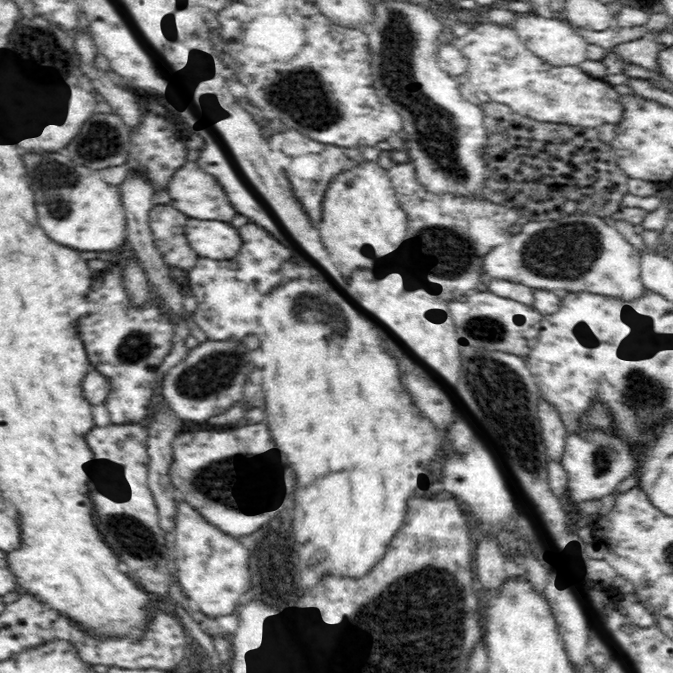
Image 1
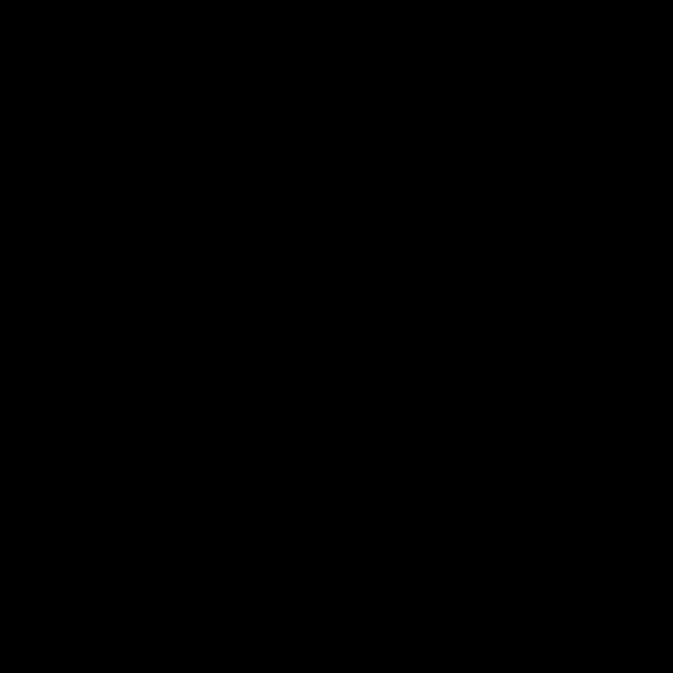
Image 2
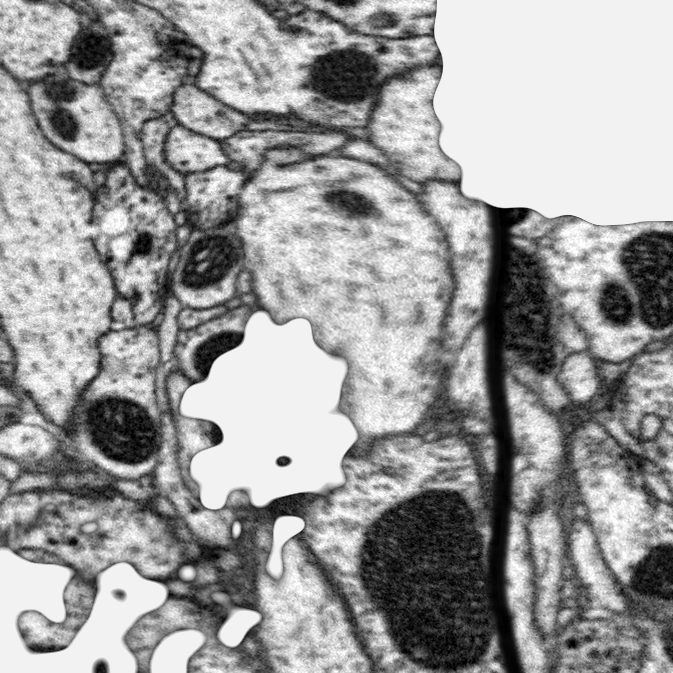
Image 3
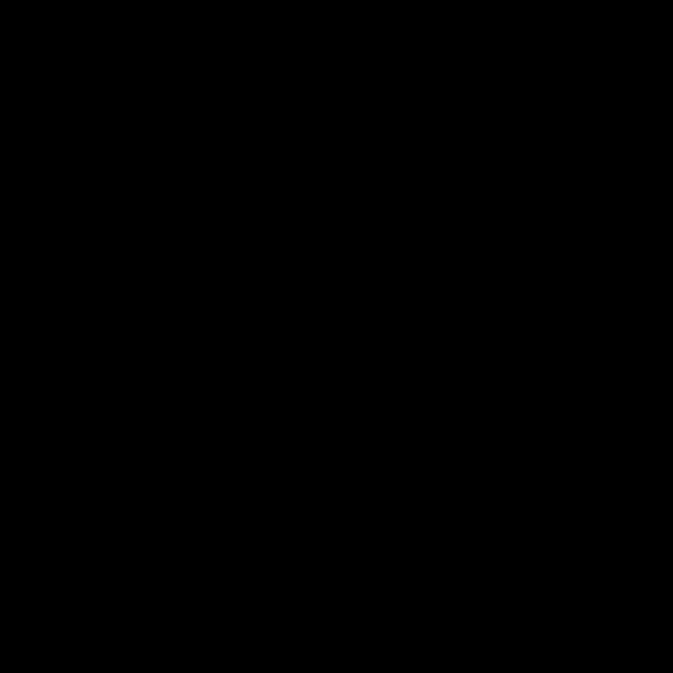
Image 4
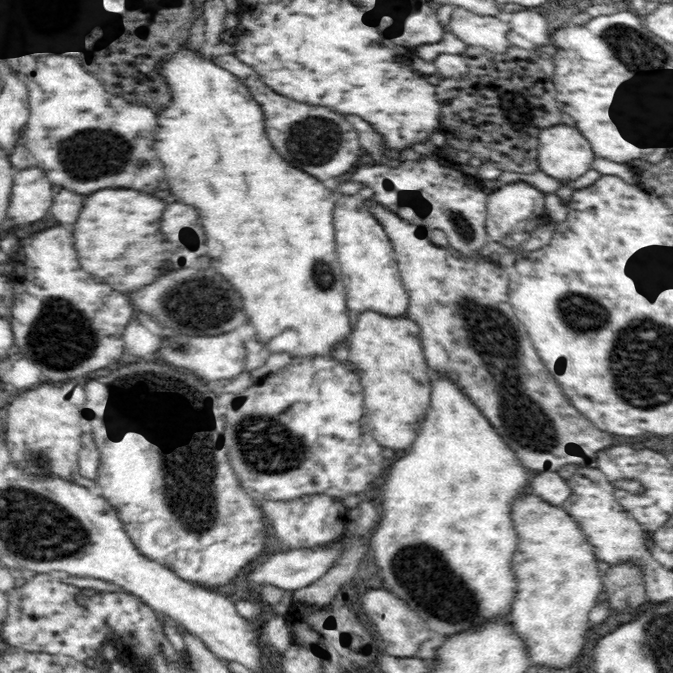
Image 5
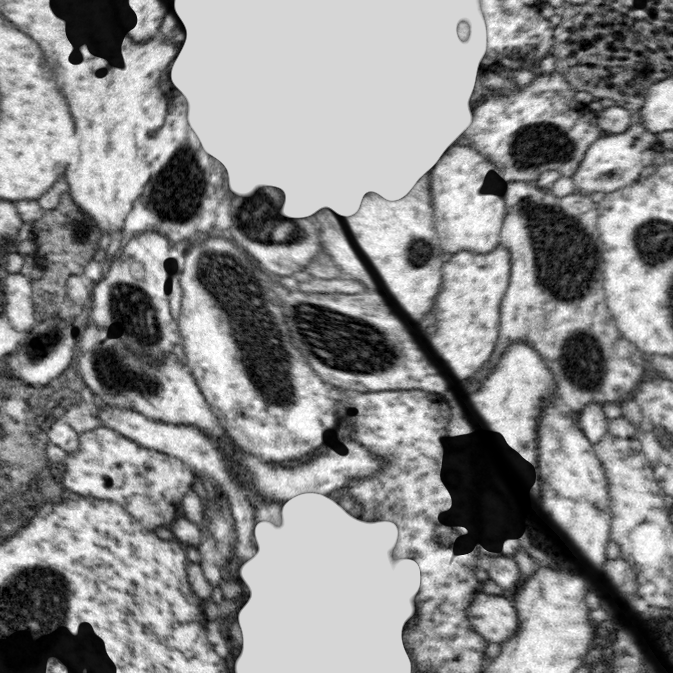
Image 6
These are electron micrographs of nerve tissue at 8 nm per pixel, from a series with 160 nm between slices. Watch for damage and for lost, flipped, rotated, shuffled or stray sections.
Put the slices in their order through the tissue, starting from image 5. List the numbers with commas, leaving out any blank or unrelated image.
5, 6, 3, 1

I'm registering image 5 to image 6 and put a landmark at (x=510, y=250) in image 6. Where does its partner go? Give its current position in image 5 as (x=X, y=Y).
(x=413, y=304)

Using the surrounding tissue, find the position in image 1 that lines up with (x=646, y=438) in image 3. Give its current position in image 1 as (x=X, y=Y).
(x=636, y=563)

